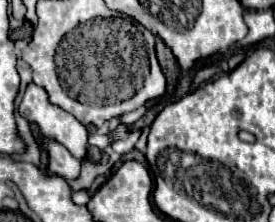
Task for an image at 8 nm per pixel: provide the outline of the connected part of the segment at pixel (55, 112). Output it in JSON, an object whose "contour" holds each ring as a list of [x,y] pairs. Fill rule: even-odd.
{"contour":[[[29,83],[21,105],[19,105],[21,117],[25,117],[29,123],[37,125],[43,137],[57,139],[71,155],[77,159],[85,159],[87,155],[87,129],[67,111],[61,107],[55,107],[47,99],[47,91],[43,87]]]}

